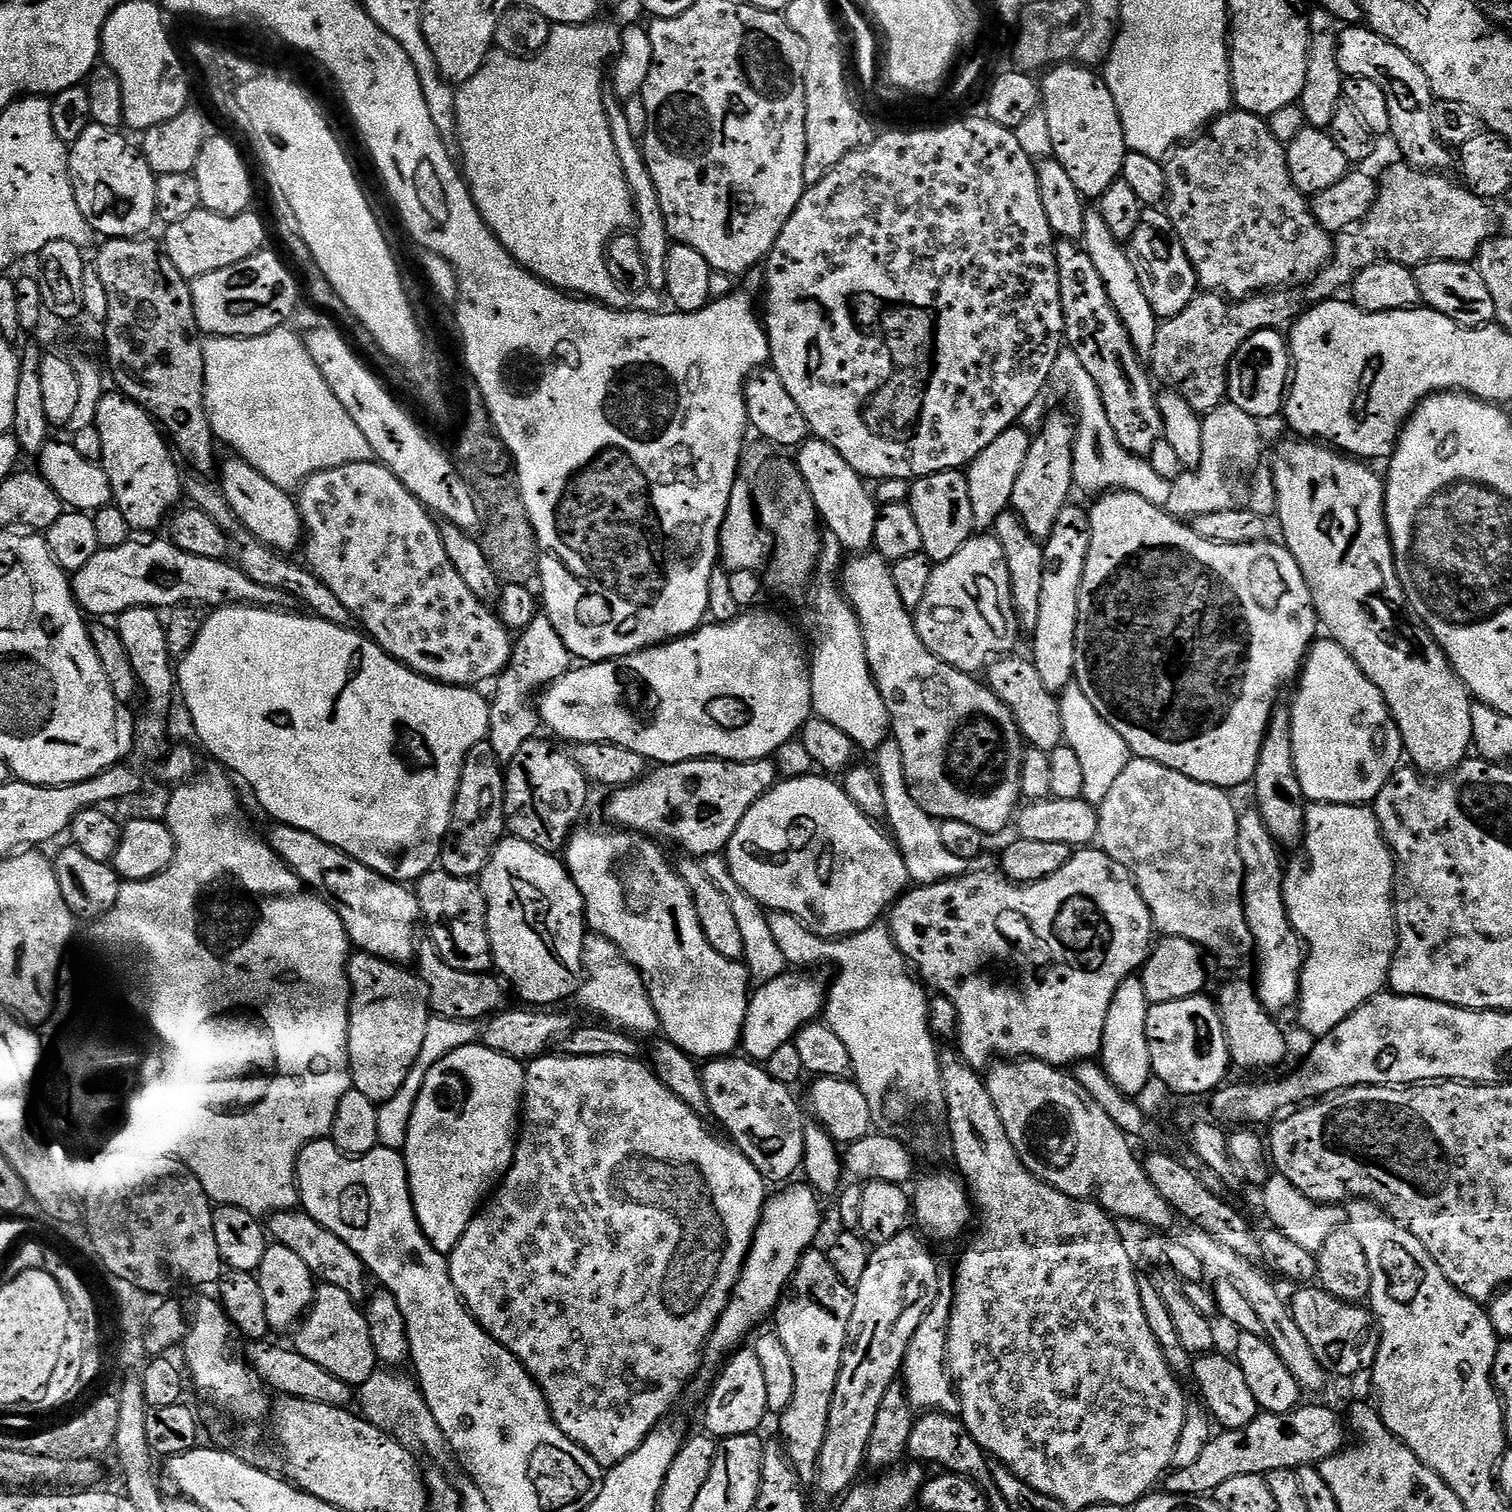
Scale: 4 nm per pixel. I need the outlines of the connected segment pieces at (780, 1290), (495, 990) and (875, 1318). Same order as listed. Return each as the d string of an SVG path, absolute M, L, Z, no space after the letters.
M796 1183L781 1187L777 1196L767 1197L764 1213L760 1215L760 1224L756 1227L748 1257L744 1260L744 1269L740 1272L735 1293L729 1298L718 1318L716 1329L709 1334L708 1343L704 1345L702 1360L705 1365L723 1365L726 1358L747 1341L744 1339L748 1335L751 1337L757 1331L755 1328L767 1316L769 1319L773 1315L776 1304L792 1281L798 1262L805 1252L817 1243L821 1197L817 1196L815 1190L808 1187L807 1183Z
M424 942L419 945L419 960L418 975L421 980L426 982L430 1008L435 1015L445 1016L451 1020L480 1022L505 1007L505 985L499 975L489 974L488 972L454 970L454 966L446 966L446 962L440 957L438 950L431 942Z
M912 1230L900 1232L898 1238L890 1238L890 1242L875 1245L870 1262L866 1262L862 1282L854 1289L856 1297L854 1314L850 1314L848 1345L838 1374L838 1386L834 1386L826 1438L814 1477L814 1485L824 1496L843 1497L857 1483L856 1475L868 1458L868 1443L878 1405L886 1390L897 1383L910 1338L914 1338L914 1330L918 1330L922 1318L926 1318L926 1310L934 1306L942 1277L927 1246Z

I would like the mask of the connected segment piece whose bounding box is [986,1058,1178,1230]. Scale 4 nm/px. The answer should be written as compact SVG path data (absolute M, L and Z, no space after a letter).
M1020 1058L1015 1062L996 1062L987 1069L986 1083L990 1090L990 1098L994 1098L994 1107L998 1109L998 1118L1002 1118L1002 1126L1006 1126L1006 1134L1010 1134L1010 1142L1014 1142L1014 1150L1018 1150L1018 1158L1022 1158L1025 1166L1031 1170L1034 1175L1049 1184L1051 1188L1057 1188L1062 1194L1066 1194L1075 1200L1090 1200L1100 1205L1105 1212L1111 1214L1113 1217L1124 1217L1126 1219L1140 1220L1142 1223L1148 1225L1149 1229L1156 1230L1156 1228L1168 1228L1172 1223L1177 1223L1178 1217L1175 1210L1166 1202L1166 1198L1162 1198L1162 1194L1158 1194L1158 1190L1154 1190L1154 1182L1150 1182L1150 1178L1146 1178L1144 1173L1144 1165L1132 1153L1132 1148L1129 1137L1124 1134L1122 1129L1114 1124L1114 1121L1102 1106L1098 1106L1094 1102L1090 1094L1087 1093L1082 1086L1076 1081L1072 1074L1067 1071L1058 1069L1052 1064L1047 1064L1041 1060L1033 1060L1031 1058Z

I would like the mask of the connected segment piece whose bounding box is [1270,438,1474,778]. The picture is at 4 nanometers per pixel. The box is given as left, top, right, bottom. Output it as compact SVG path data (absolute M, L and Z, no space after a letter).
M1308 438L1291 439L1286 441L1285 444L1277 446L1276 461L1270 465L1272 481L1276 487L1276 510L1274 516L1275 519L1280 519L1280 532L1284 535L1282 537L1283 543L1290 550L1290 554L1294 554L1294 562L1298 562L1298 566L1310 586L1312 604L1316 607L1319 623L1322 625L1323 631L1325 628L1328 631L1325 633L1335 640L1338 646L1342 646L1342 650L1346 650L1346 654L1350 654L1350 658L1354 658L1354 662L1360 667L1362 674L1366 674L1366 678L1370 678L1370 682L1374 682L1374 686L1378 686L1378 690L1382 694L1382 698L1386 702L1394 722L1398 726L1398 734L1402 734L1404 751L1411 767L1432 778L1446 776L1448 773L1453 772L1462 761L1469 759L1470 749L1473 747L1472 706L1474 697L1462 682L1462 678L1458 678L1458 674L1450 666L1447 654L1440 649L1438 642L1430 634L1430 630L1416 619L1408 607L1408 599L1402 590L1402 582L1398 578L1392 539L1388 533L1386 510L1384 509L1385 481L1382 479L1381 473L1379 476L1378 473L1371 472L1368 469L1371 467L1367 463L1361 462L1359 459L1353 458L1335 447L1325 446L1323 443L1313 442Z

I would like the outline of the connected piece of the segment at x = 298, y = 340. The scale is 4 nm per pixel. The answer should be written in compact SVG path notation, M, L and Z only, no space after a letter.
M288 326L276 328L273 332L267 332L261 336L210 336L203 341L204 405L206 406L206 414L210 418L212 433L216 435L217 441L221 445L223 443L229 444L236 451L233 453L239 459L244 460L250 466L254 466L254 470L258 470L258 474L270 478L270 482L274 482L274 486L278 486L286 493L299 489L300 485L316 472L330 470L334 466L366 462L373 459L370 442L366 442L366 437L363 436L362 430L358 430L354 418L350 418L350 414L346 414L346 406L342 406L342 402L338 402L338 398L334 398L334 390L330 390L330 386L326 382L326 378L322 378L314 358L310 358L307 343L302 339L302 336L299 336L296 332L291 332L290 329L291 327Z

